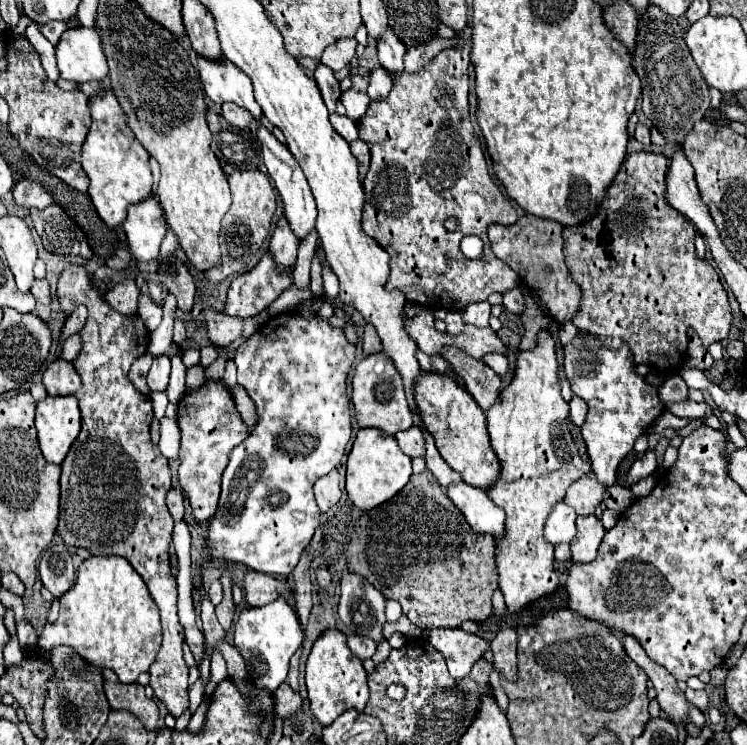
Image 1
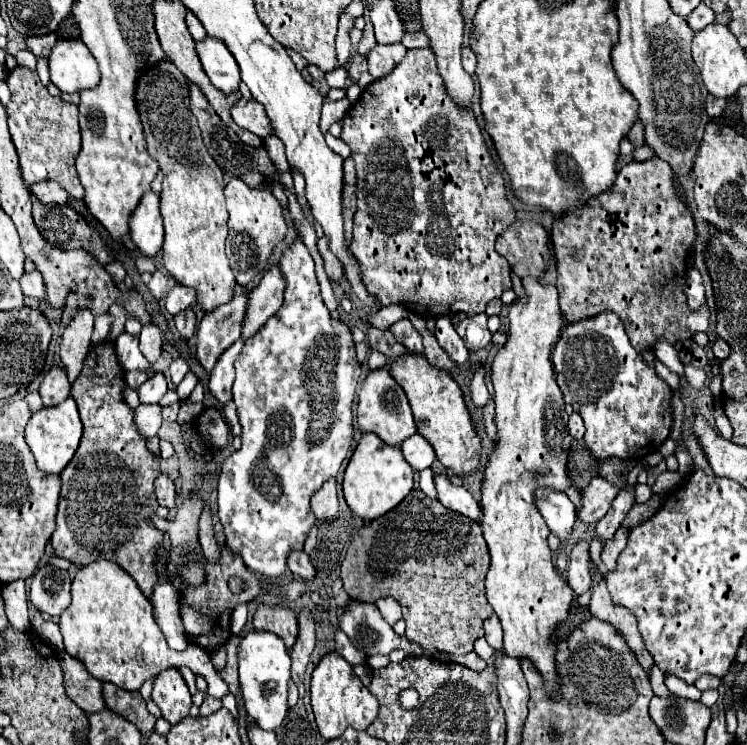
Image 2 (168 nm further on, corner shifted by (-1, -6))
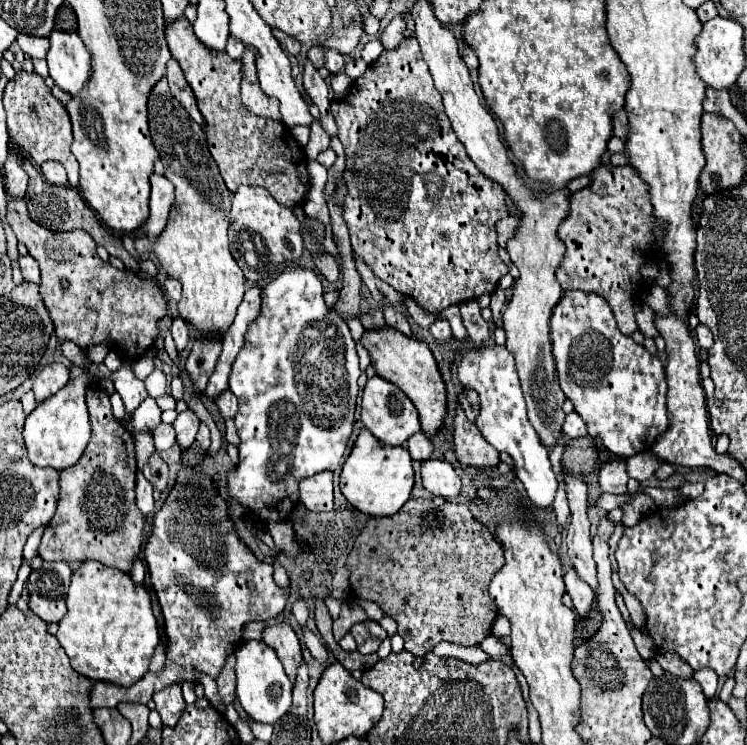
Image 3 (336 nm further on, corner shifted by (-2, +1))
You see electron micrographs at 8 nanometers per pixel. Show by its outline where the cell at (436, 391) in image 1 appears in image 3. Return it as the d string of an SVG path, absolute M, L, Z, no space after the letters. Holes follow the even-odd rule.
M391 327L365 331L361 337L361 343L371 353L377 375L395 383L413 401L413 405L419 411L421 431L429 439L433 439L443 429L443 421L447 415L447 387L429 345L415 337L407 337Z

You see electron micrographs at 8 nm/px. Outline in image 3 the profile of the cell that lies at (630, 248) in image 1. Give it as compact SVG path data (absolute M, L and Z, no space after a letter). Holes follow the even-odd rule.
M601 165L593 171L591 183L581 191L573 193L569 199L569 215L559 225L559 239L565 243L565 259L557 269L557 281L563 291L585 291L601 295L613 309L617 319L617 327L623 335L633 335L637 329L635 321L635 307L643 301L645 291L649 289L649 281L641 275L641 269L661 253L657 245L657 237L667 231L665 221L657 221L653 217L653 205L649 201L649 185L645 185L637 171L631 165L615 167L615 165Z

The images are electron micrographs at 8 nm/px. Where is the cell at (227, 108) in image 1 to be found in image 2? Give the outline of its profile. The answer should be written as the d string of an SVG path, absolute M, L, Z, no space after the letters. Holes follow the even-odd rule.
M242 98L238 104L234 104L232 106L232 118L238 126L254 132L260 138L266 138L266 136L274 134L264 106L260 102L256 102L254 98L252 100Z

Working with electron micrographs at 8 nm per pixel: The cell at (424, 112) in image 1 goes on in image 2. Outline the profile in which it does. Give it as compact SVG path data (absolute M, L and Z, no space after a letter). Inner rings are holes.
M414 48L408 50L404 60L384 78L374 80L368 84L368 88L362 90L358 104L352 104L350 110L346 112L342 120L342 134L340 138L350 146L352 158L356 162L356 198L358 198L358 210L354 214L354 236L350 250L356 256L362 272L364 286L368 294L380 302L380 306L388 304L400 304L408 312L428 316L428 318L438 318L438 316L454 316L458 312L466 312L468 316L484 312L486 304L494 298L500 298L504 290L512 286L510 282L510 266L508 262L494 250L494 240L500 232L510 228L516 220L516 212L512 204L506 198L506 186L504 178L492 160L484 138L480 134L480 128L476 126L474 116L464 116L452 100L448 100L448 94L444 92L444 84L440 84L440 74L436 72L436 58L432 56L430 48Z

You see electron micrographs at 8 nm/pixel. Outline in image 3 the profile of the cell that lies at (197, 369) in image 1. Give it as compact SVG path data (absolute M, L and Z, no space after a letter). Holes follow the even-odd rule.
M187 409L187 411L179 413L173 427L175 427L175 433L177 433L177 445L183 451L195 441L195 435L197 435L197 429L199 429L199 419L191 409Z

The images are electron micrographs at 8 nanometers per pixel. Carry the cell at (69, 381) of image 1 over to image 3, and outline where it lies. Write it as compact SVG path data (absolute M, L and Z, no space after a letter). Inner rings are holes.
M51 363L47 365L35 379L33 383L33 393L37 403L45 401L47 397L51 397L53 393L57 393L59 389L63 389L69 381L69 369L63 363Z

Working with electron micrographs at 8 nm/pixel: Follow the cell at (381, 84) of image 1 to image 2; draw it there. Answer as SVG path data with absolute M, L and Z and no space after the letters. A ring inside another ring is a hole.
M402 42L388 44L388 46L376 44L368 54L368 70L372 78L378 80L380 76L386 76L388 72L392 72L392 68L404 58L404 52L406 48L402 46Z

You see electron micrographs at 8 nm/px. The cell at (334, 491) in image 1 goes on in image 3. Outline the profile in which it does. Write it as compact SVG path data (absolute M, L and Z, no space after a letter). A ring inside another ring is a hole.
M323 471L309 479L303 479L299 485L301 503L315 513L333 509L333 473Z

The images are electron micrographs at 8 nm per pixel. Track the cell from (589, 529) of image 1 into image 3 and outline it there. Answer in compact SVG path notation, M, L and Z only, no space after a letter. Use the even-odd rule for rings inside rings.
M573 567L565 573L565 587L567 587L567 593L571 595L571 599L575 603L577 615L585 617L587 611L591 609L593 599L595 599L593 589L585 581L581 581L581 577L577 577L577 571Z

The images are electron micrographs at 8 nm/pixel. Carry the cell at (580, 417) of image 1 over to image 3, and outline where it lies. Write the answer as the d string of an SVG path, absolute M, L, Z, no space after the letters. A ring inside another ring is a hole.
M569 413L567 419L565 419L565 425L563 425L563 433L571 439L575 437L583 437L587 435L587 427L585 427L585 421L579 417L579 413Z

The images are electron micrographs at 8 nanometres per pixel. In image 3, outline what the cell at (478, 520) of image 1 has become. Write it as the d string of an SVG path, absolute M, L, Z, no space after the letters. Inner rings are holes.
M443 459L423 461L421 477L423 477L423 487L433 495L455 499L461 493L461 479L449 461Z

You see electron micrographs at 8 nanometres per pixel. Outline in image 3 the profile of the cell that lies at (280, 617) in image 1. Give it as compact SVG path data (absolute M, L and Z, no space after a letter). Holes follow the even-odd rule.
M243 641L235 650L236 696L243 709L261 723L279 721L291 707L291 681L283 671L281 659L263 641Z

